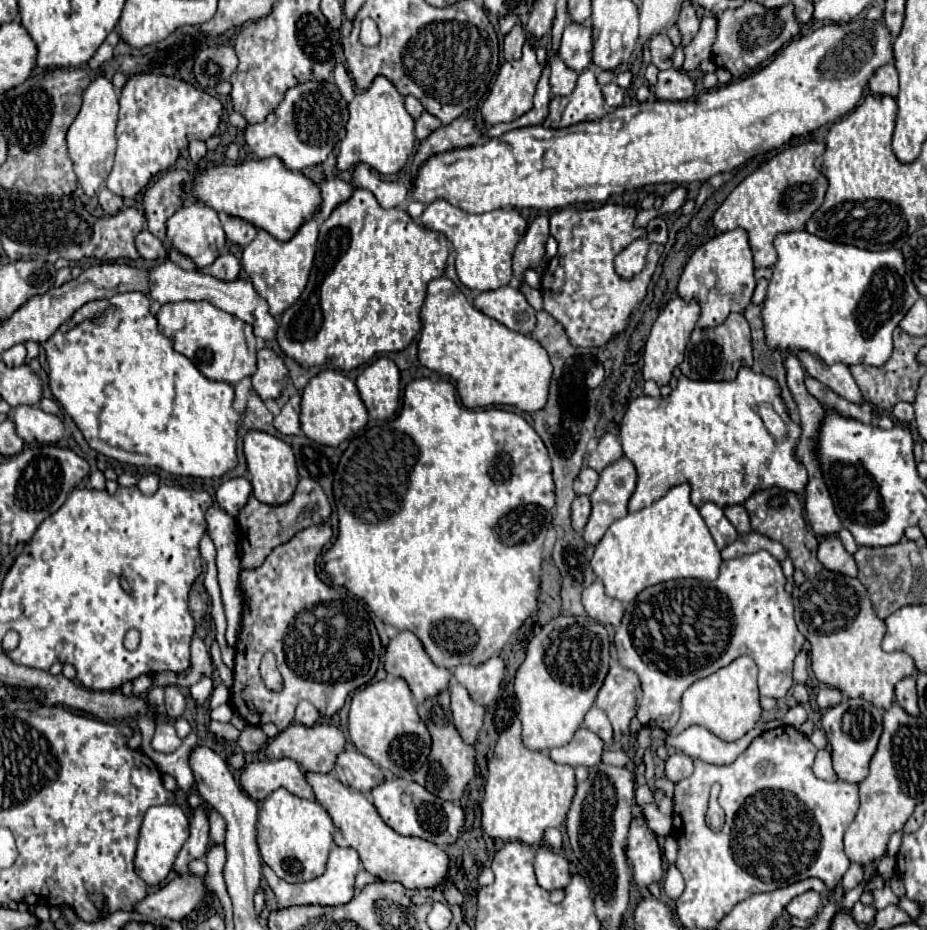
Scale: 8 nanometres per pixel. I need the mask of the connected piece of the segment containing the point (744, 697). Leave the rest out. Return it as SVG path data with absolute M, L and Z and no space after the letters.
M748 656L736 658L728 668L720 668L708 678L696 680L684 694L682 694L682 712L678 724L670 730L670 736L680 734L688 726L704 726L724 742L740 740L746 732L750 732L756 722L760 720L762 708L758 704L758 686L756 686L756 664Z

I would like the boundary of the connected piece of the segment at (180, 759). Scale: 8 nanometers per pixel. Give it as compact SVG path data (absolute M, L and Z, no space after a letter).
M138 714L136 716L136 722L138 722L138 728L142 732L142 752L152 758L152 762L160 768L160 772L166 772L166 774L172 774L180 786L180 790L184 792L184 796L188 796L192 790L194 790L194 776L192 776L192 768L190 768L190 754L196 746L196 732L192 730L192 734L188 738L184 738L182 746L172 752L172 754L160 754L156 752L150 742L152 742L152 722L144 716L144 714Z

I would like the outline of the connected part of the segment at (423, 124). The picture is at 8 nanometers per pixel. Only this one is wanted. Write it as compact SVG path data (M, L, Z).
M424 112L418 120L416 120L416 138L422 142L422 140L426 140L436 128L440 128L442 124L440 124L440 120L436 120L432 114L428 114L428 112Z

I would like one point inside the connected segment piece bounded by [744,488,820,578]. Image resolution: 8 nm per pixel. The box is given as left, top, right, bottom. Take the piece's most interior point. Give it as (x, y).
(774, 513)

